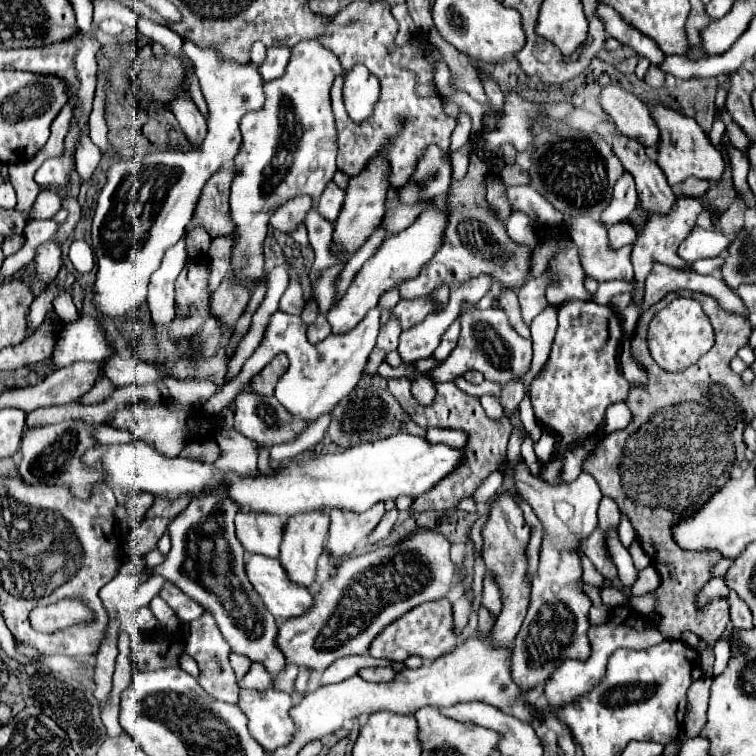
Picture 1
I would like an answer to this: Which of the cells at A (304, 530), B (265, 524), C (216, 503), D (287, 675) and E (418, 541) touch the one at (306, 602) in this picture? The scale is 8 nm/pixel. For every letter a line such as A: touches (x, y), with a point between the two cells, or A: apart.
A: touches (290, 577)
B: touches (266, 555)
C: touches (259, 595)
D: apart
E: touches (300, 615)

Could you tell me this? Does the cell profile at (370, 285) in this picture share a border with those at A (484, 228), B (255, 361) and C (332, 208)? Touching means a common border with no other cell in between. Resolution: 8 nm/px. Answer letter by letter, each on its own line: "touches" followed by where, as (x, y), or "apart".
A: touches (433, 254)
B: touches (366, 313)
C: apart

